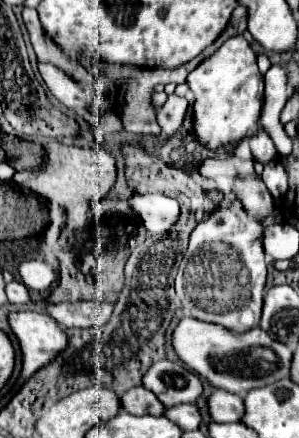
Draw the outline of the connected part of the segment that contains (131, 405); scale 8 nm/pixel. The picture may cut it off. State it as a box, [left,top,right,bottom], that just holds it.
[122,387,166,415]

